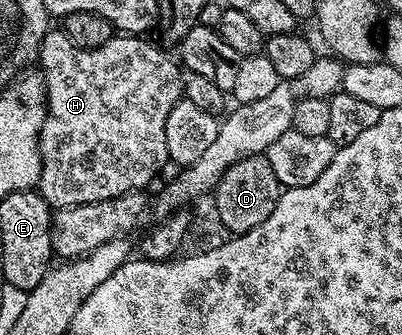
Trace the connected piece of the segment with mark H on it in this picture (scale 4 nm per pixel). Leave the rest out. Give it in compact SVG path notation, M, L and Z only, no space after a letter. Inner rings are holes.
M61 28L47 29L44 40L42 41L42 47L38 49L40 73L46 79L46 119L40 132L42 175L40 176L36 189L38 193L44 196L44 200L54 210L63 210L69 206L83 206L84 204L99 202L100 200L112 200L125 194L131 194L134 190L145 191L147 189L146 185L152 180L154 182L159 177L161 165L167 159L164 124L168 124L168 112L172 112L172 108L177 102L183 101L183 71L175 59L174 63L161 50L161 48L163 49L161 45L158 45L159 47L153 46L152 43L146 41L150 40L142 36L115 36L108 40L108 44L104 44L100 48L85 50L76 44L72 44L72 40L68 40L68 36Z

